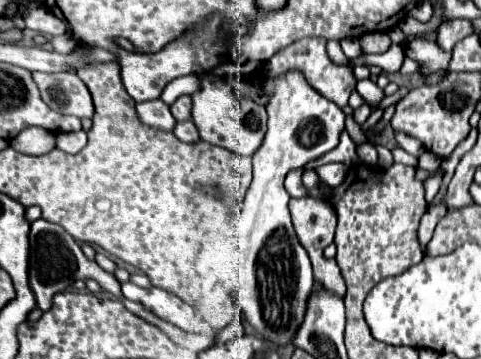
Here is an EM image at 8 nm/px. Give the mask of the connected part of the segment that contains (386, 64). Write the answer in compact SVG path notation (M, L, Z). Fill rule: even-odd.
M391 44L391 48L383 54L362 54L357 58L350 59L351 66L379 66L385 72L397 72L401 68L401 52L403 48L399 44Z

